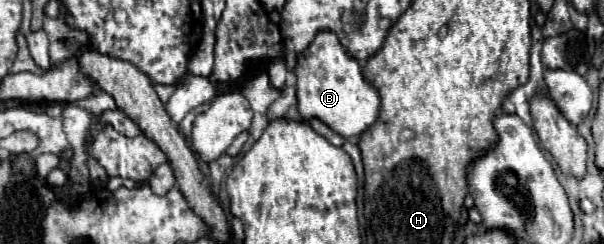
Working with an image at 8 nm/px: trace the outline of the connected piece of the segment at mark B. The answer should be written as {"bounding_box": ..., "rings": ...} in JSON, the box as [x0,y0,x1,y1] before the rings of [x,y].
{"bounding_box":[295,33,379,139],"rings":[[[317,33],[307,51],[297,57],[295,75],[299,113],[305,119],[317,117],[345,139],[361,135],[369,125],[375,123],[379,115],[379,93],[365,81],[359,63],[347,55],[335,33]]]}

